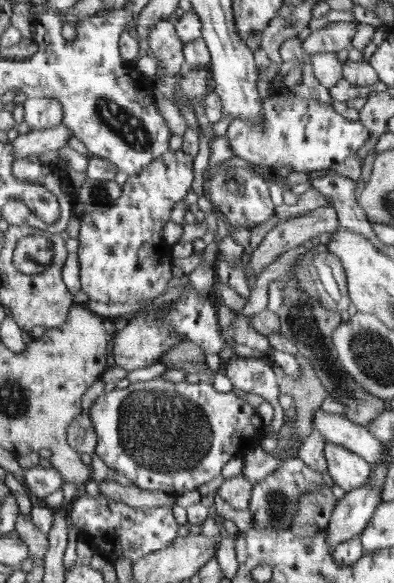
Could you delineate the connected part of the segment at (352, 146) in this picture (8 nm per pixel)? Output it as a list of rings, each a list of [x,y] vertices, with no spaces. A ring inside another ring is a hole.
[[[270,94],[264,101],[264,121],[251,123],[242,119],[230,119],[226,137],[234,155],[247,162],[267,166],[273,171],[288,165],[291,166],[292,171],[310,172],[329,169],[333,165],[343,163],[347,157],[357,153],[365,145],[365,141],[371,138],[369,133],[369,128],[361,121],[343,117],[332,106],[321,103],[317,99]]]

